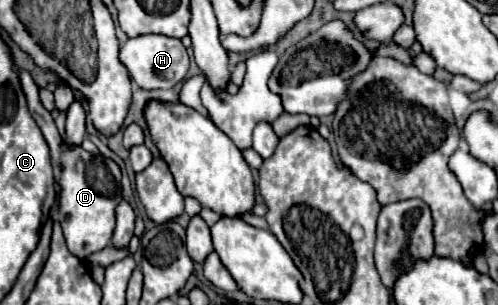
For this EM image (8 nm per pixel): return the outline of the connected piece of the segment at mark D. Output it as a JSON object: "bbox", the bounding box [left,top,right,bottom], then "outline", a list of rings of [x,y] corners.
{"bbox":[20,71,122,261],"outline":[[[20,71],[20,81],[22,81],[22,89],[26,93],[26,99],[28,99],[28,109],[30,109],[32,117],[36,119],[44,139],[48,141],[52,163],[56,165],[56,161],[60,161],[60,165],[64,165],[64,169],[60,169],[60,177],[58,177],[58,185],[60,185],[58,223],[62,225],[70,253],[84,261],[88,255],[110,245],[112,231],[114,231],[114,207],[122,199],[120,169],[110,159],[106,159],[102,155],[90,155],[88,151],[84,151],[78,145],[76,145],[76,149],[64,149],[64,137],[58,133],[50,111],[46,111],[44,105],[40,105],[36,83],[32,81],[32,77],[26,71]]]}

